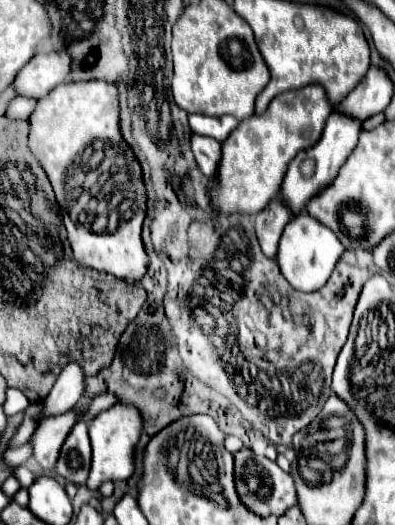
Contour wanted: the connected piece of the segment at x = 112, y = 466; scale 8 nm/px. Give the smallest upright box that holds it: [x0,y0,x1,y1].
[86,404,140,490]

